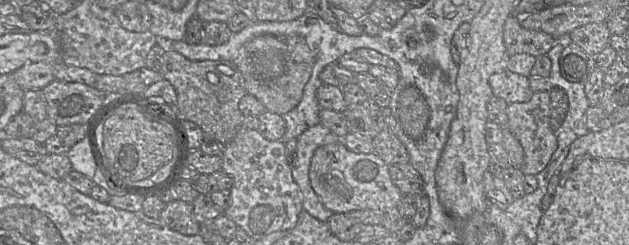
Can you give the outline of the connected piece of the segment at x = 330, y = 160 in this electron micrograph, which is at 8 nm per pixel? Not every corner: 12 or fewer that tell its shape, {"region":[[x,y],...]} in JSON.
{"region":[[315,151],[309,180],[333,213],[387,214],[402,195],[376,153]]}

